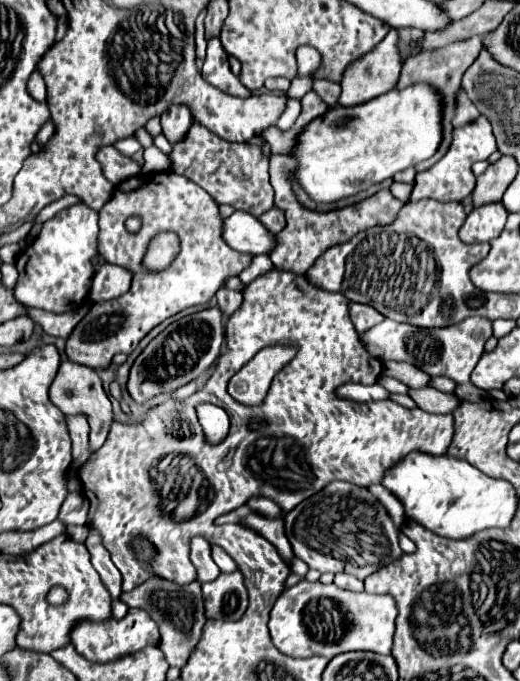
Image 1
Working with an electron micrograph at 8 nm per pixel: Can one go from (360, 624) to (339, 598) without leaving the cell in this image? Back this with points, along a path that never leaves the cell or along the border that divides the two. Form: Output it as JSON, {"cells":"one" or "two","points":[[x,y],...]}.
{"cells":"one","points":[[353,608]]}

